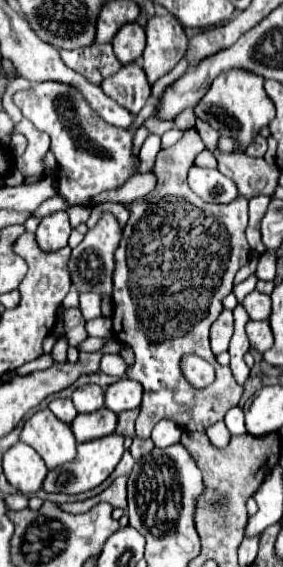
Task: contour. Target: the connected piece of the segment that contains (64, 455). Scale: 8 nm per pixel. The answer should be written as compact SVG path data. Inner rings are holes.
M49 408L35 412L23 426L21 442L29 444L45 460L47 468L53 470L73 460L77 450L77 440L71 432L71 426L61 422Z

